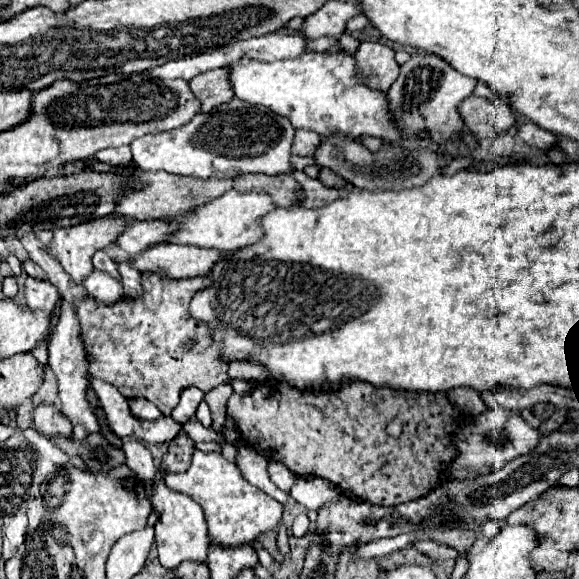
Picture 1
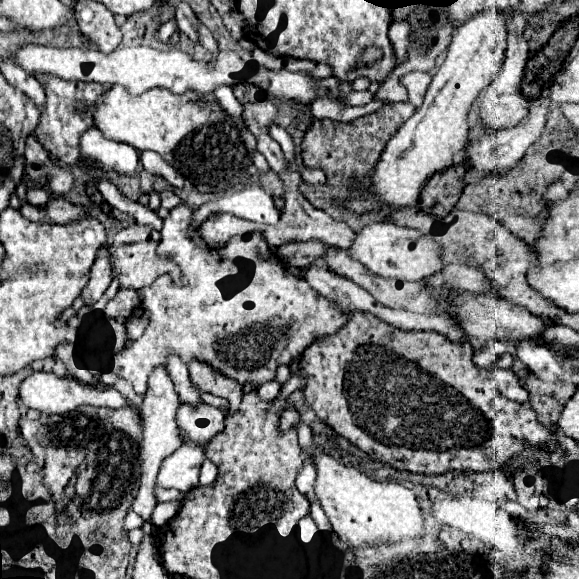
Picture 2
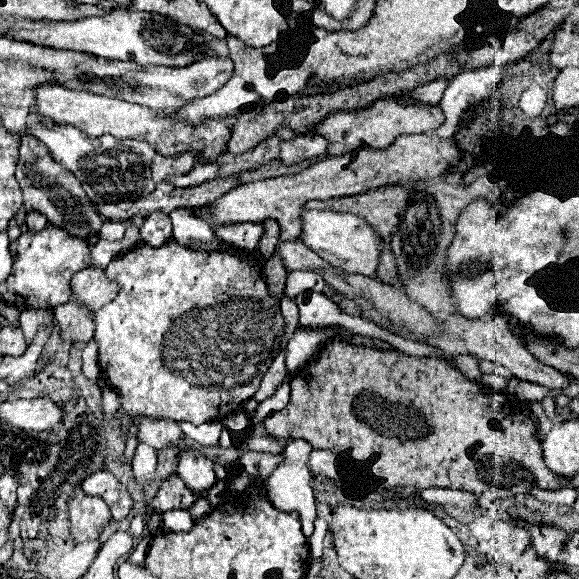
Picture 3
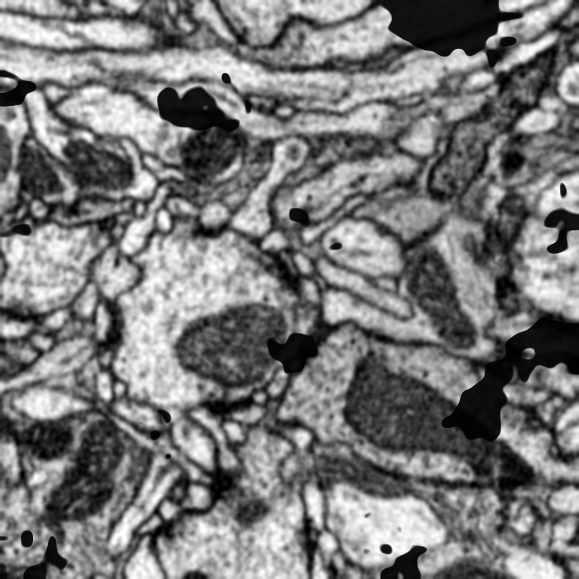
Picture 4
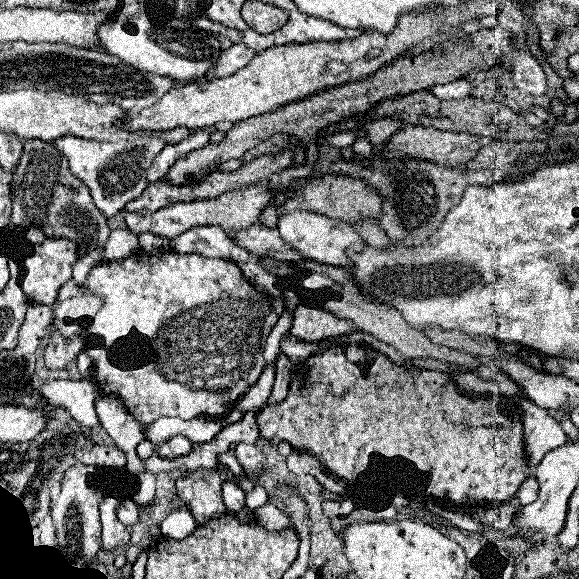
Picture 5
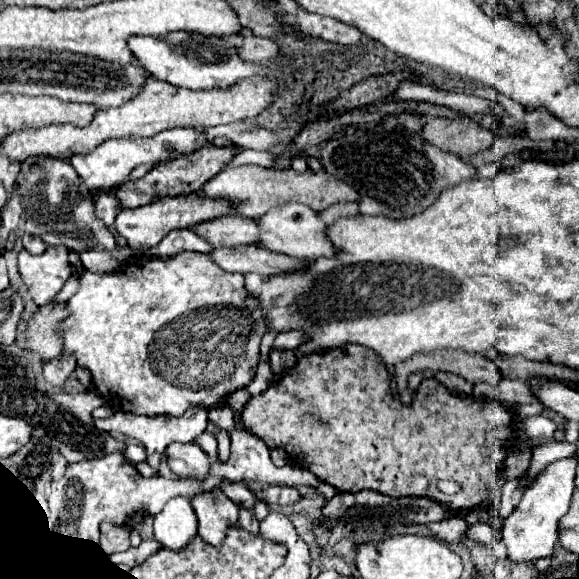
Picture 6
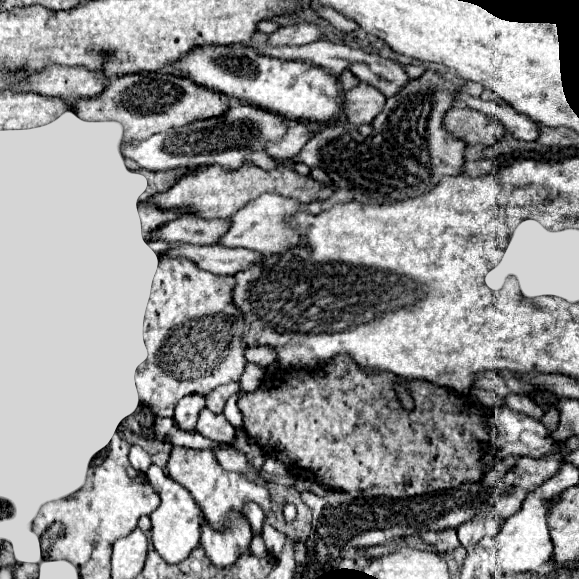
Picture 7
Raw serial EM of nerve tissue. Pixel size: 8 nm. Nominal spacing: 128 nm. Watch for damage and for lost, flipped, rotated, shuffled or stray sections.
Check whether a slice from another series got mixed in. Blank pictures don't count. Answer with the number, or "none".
none

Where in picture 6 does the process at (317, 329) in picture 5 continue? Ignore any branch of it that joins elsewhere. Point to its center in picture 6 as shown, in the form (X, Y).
(291, 341)

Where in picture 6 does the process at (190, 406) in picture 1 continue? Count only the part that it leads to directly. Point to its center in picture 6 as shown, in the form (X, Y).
(156, 433)

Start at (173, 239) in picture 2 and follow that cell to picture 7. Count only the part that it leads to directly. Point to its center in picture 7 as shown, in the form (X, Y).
(174, 334)

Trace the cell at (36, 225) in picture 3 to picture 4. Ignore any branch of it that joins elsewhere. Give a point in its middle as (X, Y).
(39, 210)

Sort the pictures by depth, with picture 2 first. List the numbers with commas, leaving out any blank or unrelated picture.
2, 4, 3, 5, 6, 7, 1

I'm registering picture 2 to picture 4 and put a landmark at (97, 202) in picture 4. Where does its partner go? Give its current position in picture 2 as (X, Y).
(97, 202)

